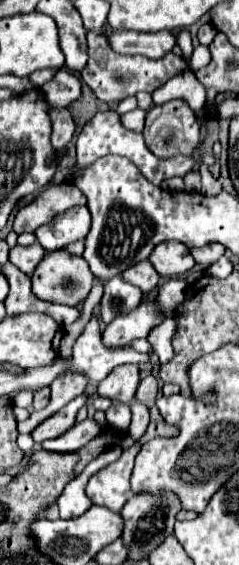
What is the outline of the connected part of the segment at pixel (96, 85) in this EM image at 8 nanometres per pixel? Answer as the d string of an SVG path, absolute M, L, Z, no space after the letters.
M86 33L88 49L90 49L90 61L88 67L82 71L82 81L96 93L96 97L104 103L110 101L122 101L126 97L136 95L138 91L152 93L160 85L164 85L174 75L180 75L186 71L186 61L174 53L168 53L162 59L146 59L144 55L118 55L104 33Z

